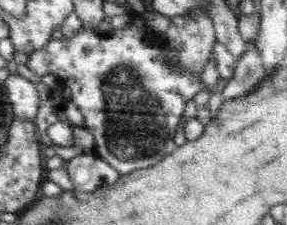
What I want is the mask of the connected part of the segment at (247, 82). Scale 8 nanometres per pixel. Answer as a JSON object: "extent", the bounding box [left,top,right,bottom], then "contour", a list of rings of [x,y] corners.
{"extent":[220,42,266,100],"contour":[[[248,42],[246,47],[247,52],[237,63],[233,78],[228,80],[220,94],[224,100],[234,100],[234,98],[248,96],[250,92],[254,92],[262,84],[262,80],[266,76],[256,46],[252,42]]]}

